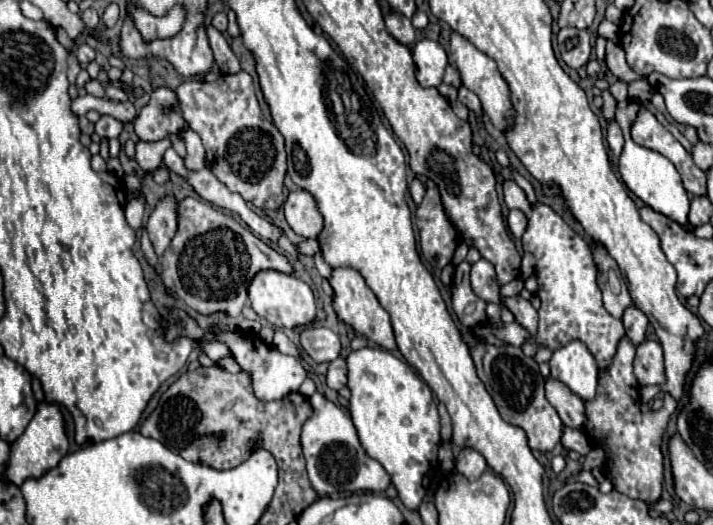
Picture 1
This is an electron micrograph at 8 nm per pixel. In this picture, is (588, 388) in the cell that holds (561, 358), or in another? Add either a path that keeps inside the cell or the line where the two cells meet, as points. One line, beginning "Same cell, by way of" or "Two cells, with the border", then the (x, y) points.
Same cell, by way of (569, 365), (577, 371)

